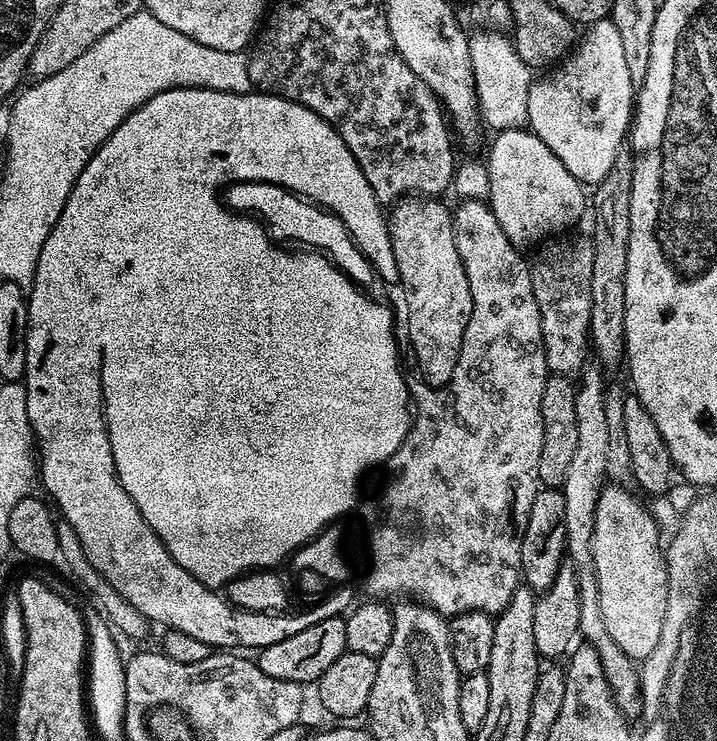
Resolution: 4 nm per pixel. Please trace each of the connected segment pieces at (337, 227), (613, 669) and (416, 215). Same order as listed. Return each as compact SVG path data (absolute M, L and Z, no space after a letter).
M241 180L227 185L222 196L223 203L237 214L251 214L270 233L276 242L289 240L289 245L299 246L304 250L315 250L331 260L341 272L345 272L352 283L365 286L374 280L372 263L363 256L360 248L352 241L352 235L333 212L318 204L305 200L302 196L288 191L277 184L258 184L255 180Z
M585 367L579 373L575 385L574 418L578 418L578 447L574 449L574 459L566 469L566 482L562 489L566 498L566 518L564 519L564 539L569 559L576 565L578 598L581 602L581 622L579 635L594 650L598 650L598 658L602 658L604 677L620 712L630 720L642 714L642 690L637 665L622 650L618 650L618 642L610 638L610 630L606 630L606 621L602 618L602 606L598 598L598 582L592 561L592 538L594 536L594 510L598 506L598 498L602 483L605 481L606 445L608 444L609 427L606 426L606 402L604 382L601 369Z
M405 198L390 212L388 233L408 307L408 340L429 388L450 382L472 313L470 282L454 242L452 212L436 198Z

